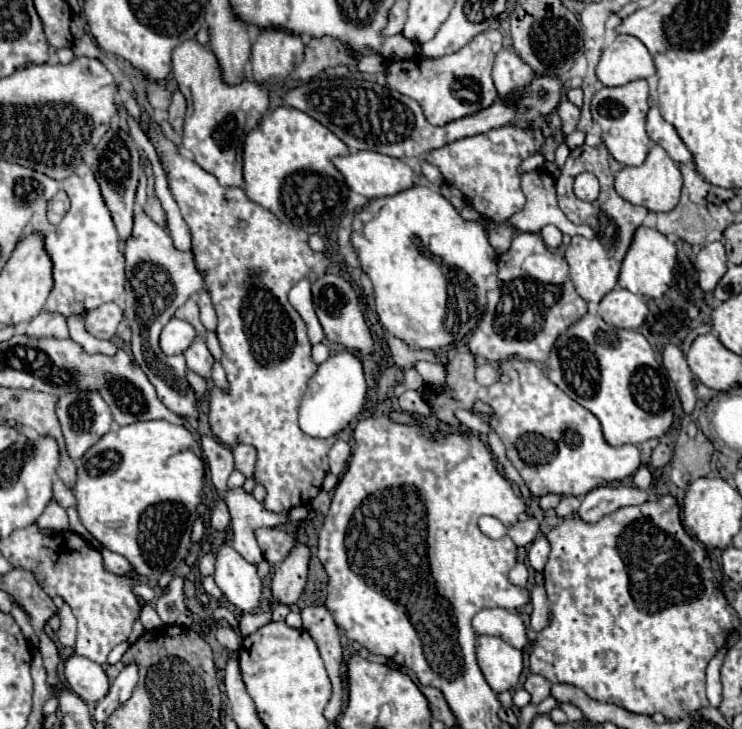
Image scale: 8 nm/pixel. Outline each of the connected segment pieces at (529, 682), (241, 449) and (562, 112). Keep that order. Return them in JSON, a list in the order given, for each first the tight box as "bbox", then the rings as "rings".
[{"bbox":[523,674,551,704],"rings":[[[531,674],[531,676],[527,676],[523,688],[531,694],[531,702],[533,702],[533,704],[539,704],[539,702],[543,702],[543,700],[549,696],[551,682],[549,682],[547,678],[543,678],[543,676]]]},{"bbox":[233,444,257,478],"rings":[[[237,444],[233,448],[235,454],[235,468],[245,474],[245,478],[253,478],[255,472],[255,460],[257,460],[257,450],[247,446],[247,444]]]},{"bbox":[557,98,579,136],"rings":[[[565,98],[561,100],[561,104],[557,106],[557,112],[561,116],[561,124],[563,124],[563,132],[565,136],[571,134],[577,128],[577,120],[579,120],[579,108],[573,106],[571,102],[567,102]]]}]

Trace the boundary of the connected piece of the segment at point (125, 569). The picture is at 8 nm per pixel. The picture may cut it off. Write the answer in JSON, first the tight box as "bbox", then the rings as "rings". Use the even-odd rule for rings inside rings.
{"bbox":[101,550,131,576],"rings":[[[101,550],[101,554],[103,554],[103,566],[107,572],[117,574],[117,576],[129,576],[131,574],[131,564],[121,554],[115,554],[109,550]]]}

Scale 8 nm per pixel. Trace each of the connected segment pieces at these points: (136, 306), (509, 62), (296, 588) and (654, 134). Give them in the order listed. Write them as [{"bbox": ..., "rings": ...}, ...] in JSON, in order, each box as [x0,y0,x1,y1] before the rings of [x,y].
[{"bbox":[125,212,205,418],"rings":[[[135,212],[133,232],[125,240],[125,260],[125,318],[129,320],[133,332],[131,350],[135,362],[147,374],[157,390],[159,400],[169,410],[185,418],[197,418],[197,398],[185,378],[185,360],[165,356],[159,348],[159,334],[169,318],[173,318],[175,310],[183,306],[189,296],[205,288],[203,276],[195,268],[193,254],[175,250],[167,228],[157,226],[145,212]]]},{"bbox":[493,46,533,100],"rings":[[[511,46],[503,48],[493,68],[493,82],[499,98],[505,100],[511,98],[515,92],[525,90],[527,84],[531,84],[531,80],[533,80],[531,68],[513,52]]]},{"bbox":[271,544,311,610],"rings":[[[297,544],[281,562],[281,566],[273,572],[273,580],[271,580],[273,598],[281,604],[287,604],[291,610],[297,610],[295,602],[299,600],[307,584],[309,558],[311,558],[309,546]]]},{"bbox":[647,108,693,164],"rings":[[[657,108],[649,110],[649,116],[647,116],[647,134],[649,134],[649,138],[655,144],[659,144],[661,148],[667,150],[667,154],[673,158],[675,164],[685,164],[685,162],[693,160],[693,154],[681,142],[681,138],[675,132],[675,128],[661,118],[661,114],[659,114]]]}]

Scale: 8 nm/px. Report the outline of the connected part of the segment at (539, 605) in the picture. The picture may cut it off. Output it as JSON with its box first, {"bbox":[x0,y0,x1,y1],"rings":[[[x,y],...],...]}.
{"bbox":[531,586,549,632],"rings":[[[535,586],[531,590],[531,604],[533,604],[531,628],[539,632],[549,624],[549,600],[545,596],[545,588],[543,586]]]}

